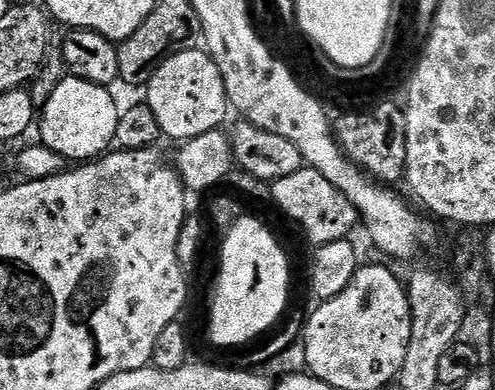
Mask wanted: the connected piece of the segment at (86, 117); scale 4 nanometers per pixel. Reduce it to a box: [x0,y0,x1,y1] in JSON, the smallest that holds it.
[39,78,121,162]

